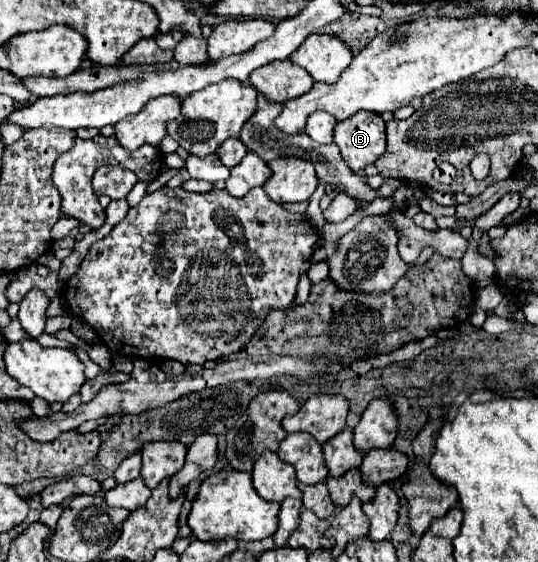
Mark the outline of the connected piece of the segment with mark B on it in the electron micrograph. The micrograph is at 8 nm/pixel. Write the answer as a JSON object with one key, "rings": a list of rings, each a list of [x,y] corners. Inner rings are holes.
{"rings":[[[358,111],[352,117],[336,123],[334,143],[352,171],[362,171],[382,157],[386,149],[386,123],[380,115]]]}

